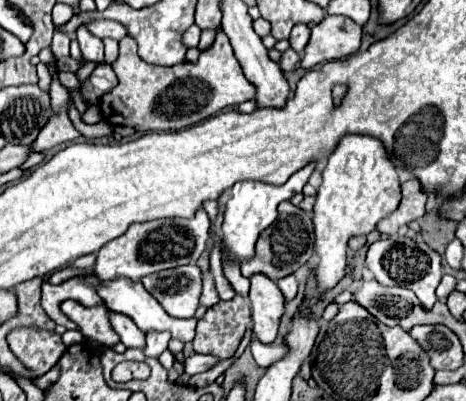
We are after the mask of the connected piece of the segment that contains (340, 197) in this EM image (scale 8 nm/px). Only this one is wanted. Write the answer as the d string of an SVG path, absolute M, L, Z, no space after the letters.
M347 134L329 154L323 168L323 182L315 202L315 250L319 256L317 284L319 290L331 290L343 276L347 264L347 240L369 234L377 222L389 216L401 202L401 184L395 164L389 160L383 142L373 136Z

